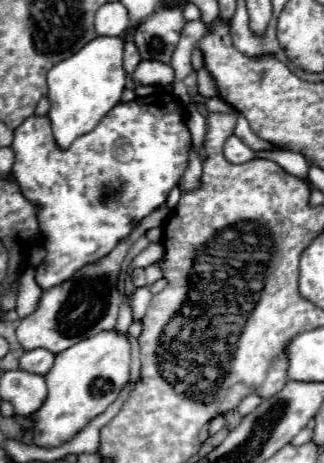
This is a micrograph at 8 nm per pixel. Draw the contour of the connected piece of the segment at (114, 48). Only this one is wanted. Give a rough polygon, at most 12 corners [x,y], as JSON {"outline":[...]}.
{"outline":[[97,36],[47,72],[61,148],[125,88],[123,36]]}

